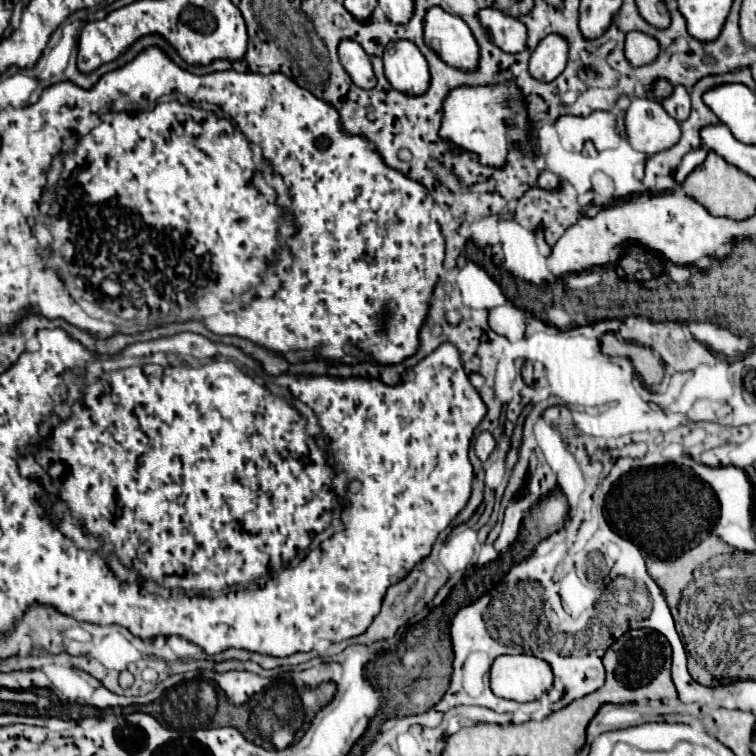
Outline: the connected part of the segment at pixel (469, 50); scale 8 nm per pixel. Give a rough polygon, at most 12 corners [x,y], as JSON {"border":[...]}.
{"border":[[432,7],[426,45],[450,67],[472,73],[480,47],[458,15]]}

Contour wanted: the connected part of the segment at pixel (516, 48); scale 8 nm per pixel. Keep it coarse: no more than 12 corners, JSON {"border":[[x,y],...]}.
{"border":[[496,9],[480,23],[504,53],[526,49],[526,27]]}

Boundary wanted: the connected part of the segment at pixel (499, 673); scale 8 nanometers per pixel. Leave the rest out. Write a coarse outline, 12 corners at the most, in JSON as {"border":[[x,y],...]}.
{"border":[[502,655],[490,671],[496,697],[536,701],[552,669],[534,655]]}

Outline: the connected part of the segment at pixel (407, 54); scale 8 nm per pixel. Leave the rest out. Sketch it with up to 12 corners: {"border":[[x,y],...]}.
{"border":[[412,41],[384,51],[386,79],[396,91],[418,97],[430,71]]}

